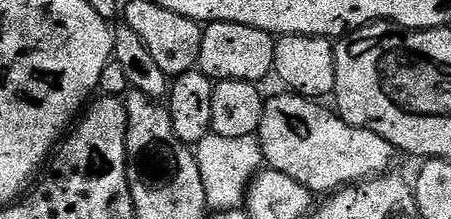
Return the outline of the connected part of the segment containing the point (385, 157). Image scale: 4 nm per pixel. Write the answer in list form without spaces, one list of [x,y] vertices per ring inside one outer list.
[[[281,92],[263,104],[260,127],[256,134],[262,142],[262,156],[269,168],[288,175],[288,179],[296,179],[296,183],[300,183],[315,195],[330,195],[391,172],[390,164],[393,163],[394,157],[396,158],[396,150],[393,145],[380,139],[380,135],[367,129],[352,127],[344,118],[339,117],[333,108],[325,109],[322,106],[325,104],[317,100],[302,97],[298,93]]]

